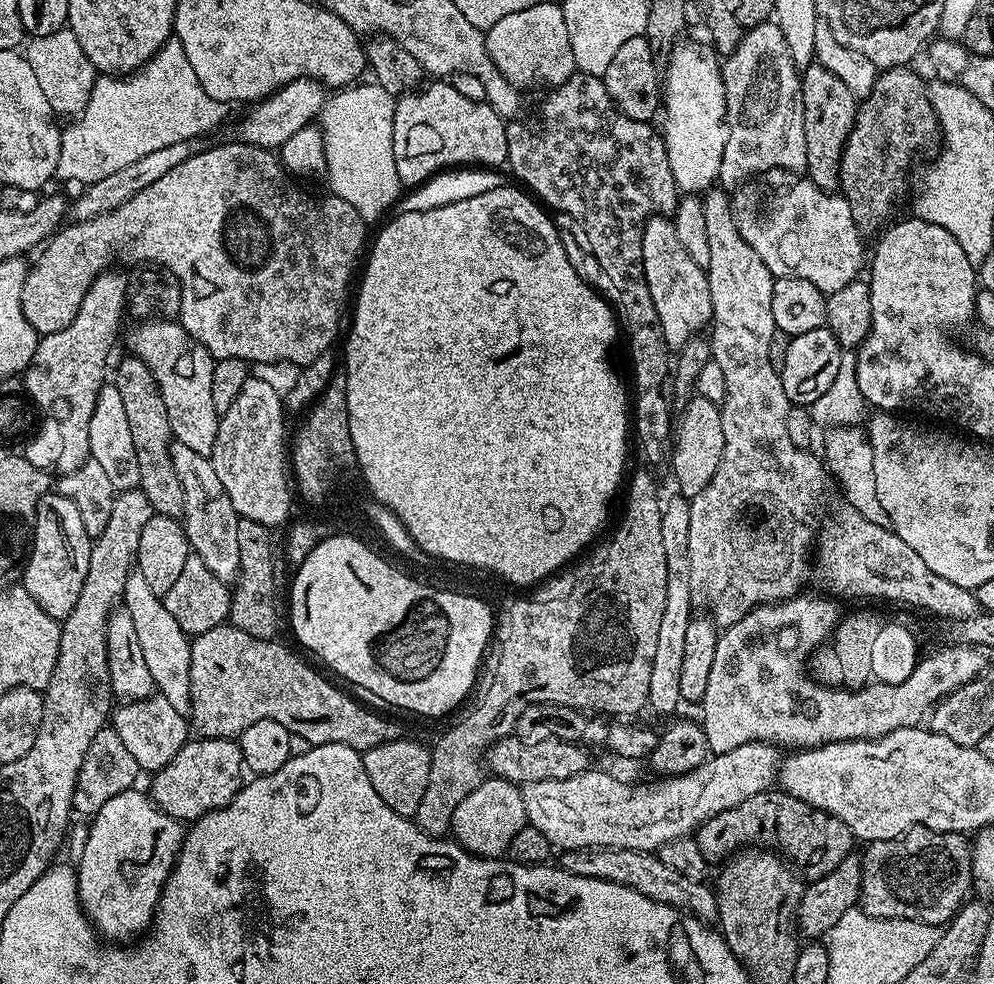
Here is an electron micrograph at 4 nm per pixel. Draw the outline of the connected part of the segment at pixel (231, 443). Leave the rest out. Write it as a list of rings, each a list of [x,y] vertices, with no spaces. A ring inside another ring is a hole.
[[[247,380],[234,402],[219,413],[220,425],[210,457],[214,474],[218,474],[218,482],[222,482],[236,515],[264,524],[269,530],[275,529],[275,524],[289,523],[292,496],[294,500],[286,436],[284,440],[284,404],[280,400],[281,393],[266,382]]]

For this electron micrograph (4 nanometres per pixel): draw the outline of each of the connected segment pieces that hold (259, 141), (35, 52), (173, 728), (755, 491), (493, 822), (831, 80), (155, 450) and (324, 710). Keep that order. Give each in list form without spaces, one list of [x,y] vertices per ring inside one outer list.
[[[300,78],[282,86],[277,92],[271,92],[262,100],[251,105],[248,114],[236,124],[235,139],[241,144],[253,144],[259,148],[278,150],[298,130],[309,127],[319,117],[326,99],[326,89],[317,80]]]
[[[63,28],[55,31],[54,34],[33,37],[28,43],[30,44],[28,49],[25,49],[24,55],[33,67],[33,73],[47,101],[50,102],[52,111],[60,116],[79,115],[87,106],[98,73],[79,45],[78,38],[74,36],[71,29]]]
[[[159,694],[121,703],[110,717],[110,727],[122,738],[123,745],[130,750],[139,771],[144,774],[162,770],[162,766],[166,766],[166,762],[170,762],[170,758],[174,758],[190,739],[190,724],[185,715],[174,710],[174,706]]]
[[[714,188],[705,193],[703,197],[703,214],[706,219],[706,234],[709,235],[710,262],[706,269],[708,273],[708,285],[710,286],[710,298],[712,299],[712,322],[710,325],[710,343],[712,346],[712,360],[722,368],[722,378],[725,379],[725,398],[720,404],[720,418],[722,420],[722,438],[724,449],[722,450],[722,462],[718,462],[718,470],[714,470],[714,478],[702,490],[690,500],[690,594],[693,605],[705,604],[707,615],[717,629],[723,630],[734,626],[750,610],[754,610],[759,604],[775,604],[778,600],[789,600],[797,595],[807,578],[808,564],[804,561],[804,555],[808,552],[808,543],[812,540],[812,523],[820,512],[820,499],[824,496],[824,483],[829,483],[830,476],[826,471],[826,464],[817,453],[806,449],[799,449],[790,442],[786,432],[786,414],[790,407],[786,398],[786,390],[782,390],[782,378],[774,371],[769,361],[770,336],[776,331],[774,314],[770,310],[772,301],[773,274],[762,262],[752,247],[741,238],[739,225],[735,215],[732,216],[730,202],[722,192],[723,189]]]
[[[484,778],[477,788],[462,798],[458,810],[454,810],[450,836],[474,856],[500,858],[507,853],[514,834],[518,834],[518,830],[527,824],[528,815],[521,785],[503,778]]]
[[[815,62],[803,69],[800,76],[800,101],[804,104],[804,129],[806,130],[806,176],[819,188],[832,190],[840,179],[840,155],[856,117],[858,97],[826,66]]]
[[[125,355],[125,360],[116,364],[114,383],[122,394],[122,407],[126,410],[126,422],[130,422],[130,434],[134,438],[134,454],[138,458],[139,491],[146,494],[153,513],[161,516],[183,517],[184,495],[182,482],[174,474],[174,462],[170,458],[172,431],[166,418],[166,406],[160,397],[158,386],[147,366],[136,356]]]
[[[225,622],[218,626],[214,626],[212,630],[202,633],[191,641],[192,649],[190,650],[190,698],[192,699],[192,706],[190,709],[190,724],[193,729],[196,728],[201,737],[204,738],[222,738],[223,740],[236,740],[246,730],[246,726],[254,726],[254,722],[262,722],[263,720],[273,720],[274,722],[282,722],[282,726],[286,726],[286,730],[290,730],[293,737],[305,740],[305,745],[315,746],[317,744],[345,744],[350,746],[358,753],[365,753],[370,751],[374,746],[385,744],[388,740],[397,739],[398,732],[396,728],[387,720],[386,717],[380,716],[379,711],[371,708],[365,708],[355,695],[343,692],[340,688],[335,688],[329,677],[323,671],[315,672],[306,661],[300,656],[295,656],[290,649],[284,644],[279,644],[279,639],[273,638],[270,640],[263,640],[262,638],[254,638],[254,634],[246,634],[246,630],[238,630],[231,622]]]

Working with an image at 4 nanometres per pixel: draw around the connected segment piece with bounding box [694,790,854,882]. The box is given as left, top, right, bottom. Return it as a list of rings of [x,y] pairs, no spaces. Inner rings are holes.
[[[783,790],[759,792],[730,810],[722,810],[722,814],[714,814],[714,818],[696,829],[694,837],[708,862],[723,862],[745,846],[775,846],[808,882],[830,874],[842,858],[854,852],[854,837],[846,822]]]

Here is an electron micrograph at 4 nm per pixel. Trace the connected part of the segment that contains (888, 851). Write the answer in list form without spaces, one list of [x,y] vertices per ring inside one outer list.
[[[913,827],[898,837],[869,843],[864,849],[865,852],[860,856],[862,886],[858,906],[868,916],[887,920],[917,920],[923,924],[944,926],[973,891],[972,844],[967,835]]]

